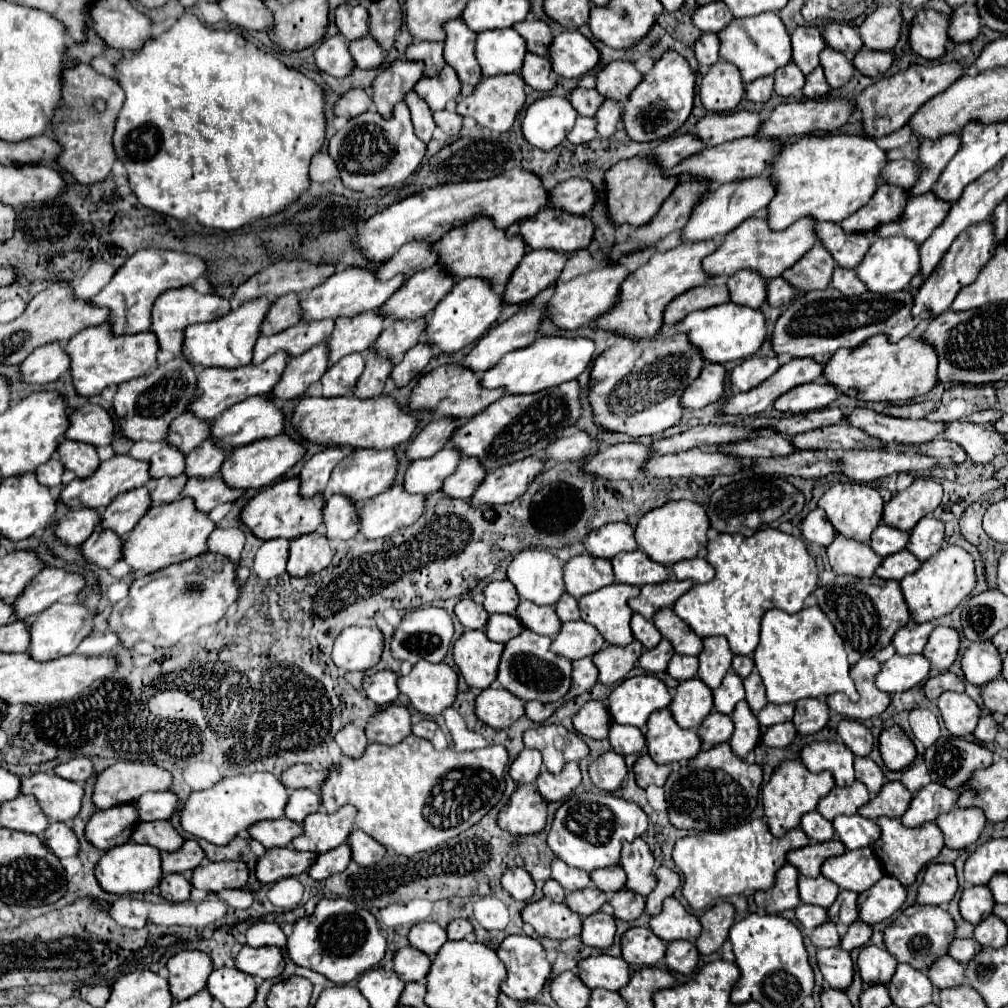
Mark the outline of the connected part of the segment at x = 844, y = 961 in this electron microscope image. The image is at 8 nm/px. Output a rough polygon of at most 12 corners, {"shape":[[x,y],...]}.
{"shape":[[842,948],[818,950],[816,964],[828,986],[846,990],[852,970]]}

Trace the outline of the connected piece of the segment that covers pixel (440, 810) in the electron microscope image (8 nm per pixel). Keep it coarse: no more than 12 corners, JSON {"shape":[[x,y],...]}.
{"shape":[[406,736],[342,756],[322,808],[402,856],[474,826],[508,752]]}

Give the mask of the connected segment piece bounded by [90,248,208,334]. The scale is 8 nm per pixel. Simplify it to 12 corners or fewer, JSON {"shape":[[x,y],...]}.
{"shape":[[132,254],[90,302],[114,334],[150,328],[156,298],[208,274],[200,256]]}

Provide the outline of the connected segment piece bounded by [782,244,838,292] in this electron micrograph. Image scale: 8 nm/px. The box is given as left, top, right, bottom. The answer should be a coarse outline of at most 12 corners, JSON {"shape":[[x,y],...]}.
{"shape":[[816,244],[782,276],[802,292],[830,286],[838,264]]}

